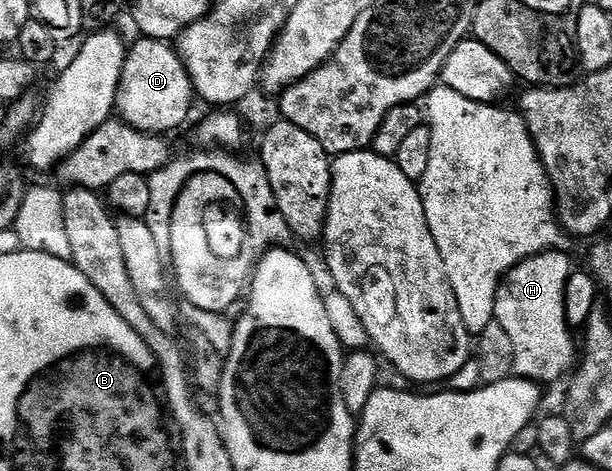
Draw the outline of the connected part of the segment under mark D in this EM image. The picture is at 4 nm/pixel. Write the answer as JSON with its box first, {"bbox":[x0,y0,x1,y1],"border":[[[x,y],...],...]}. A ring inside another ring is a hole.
{"bbox":[114,36,196,135],"border":[[[145,36],[126,51],[124,68],[114,101],[116,114],[127,126],[145,134],[169,135],[169,130],[182,126],[196,103],[190,74],[182,65],[177,49],[169,41]]]}

